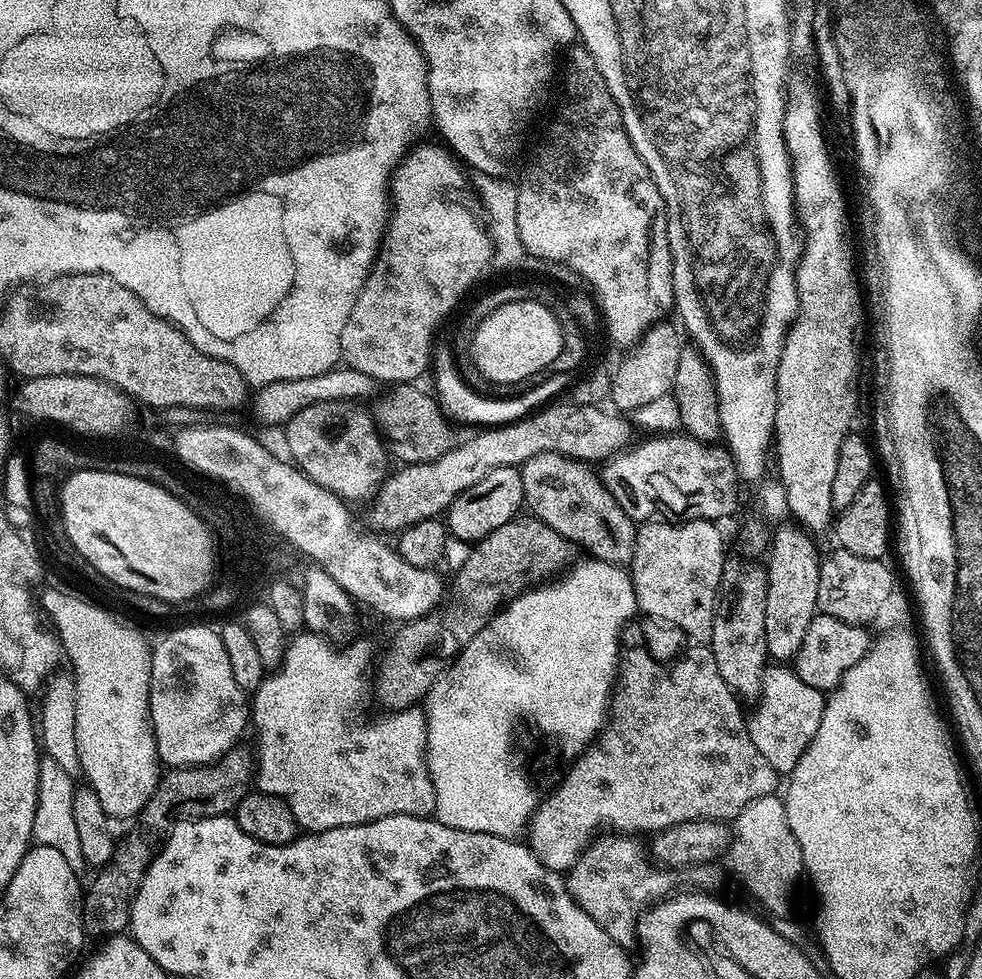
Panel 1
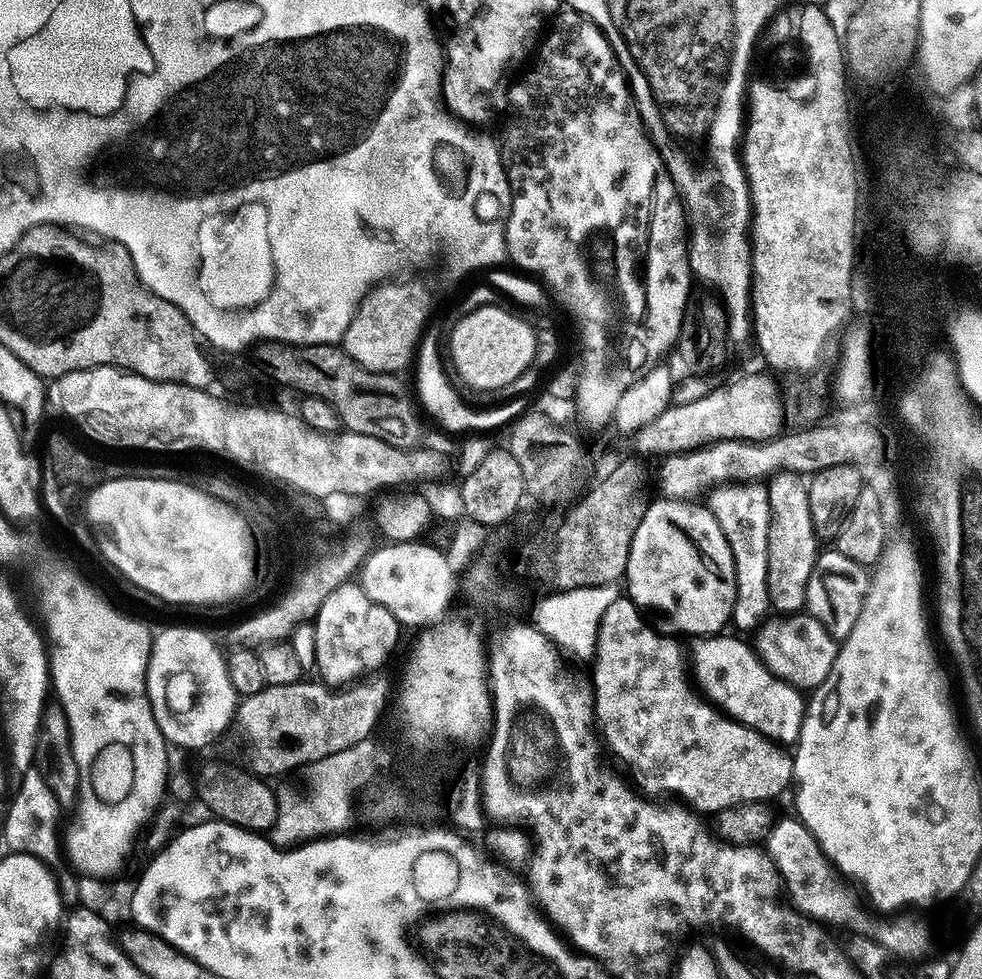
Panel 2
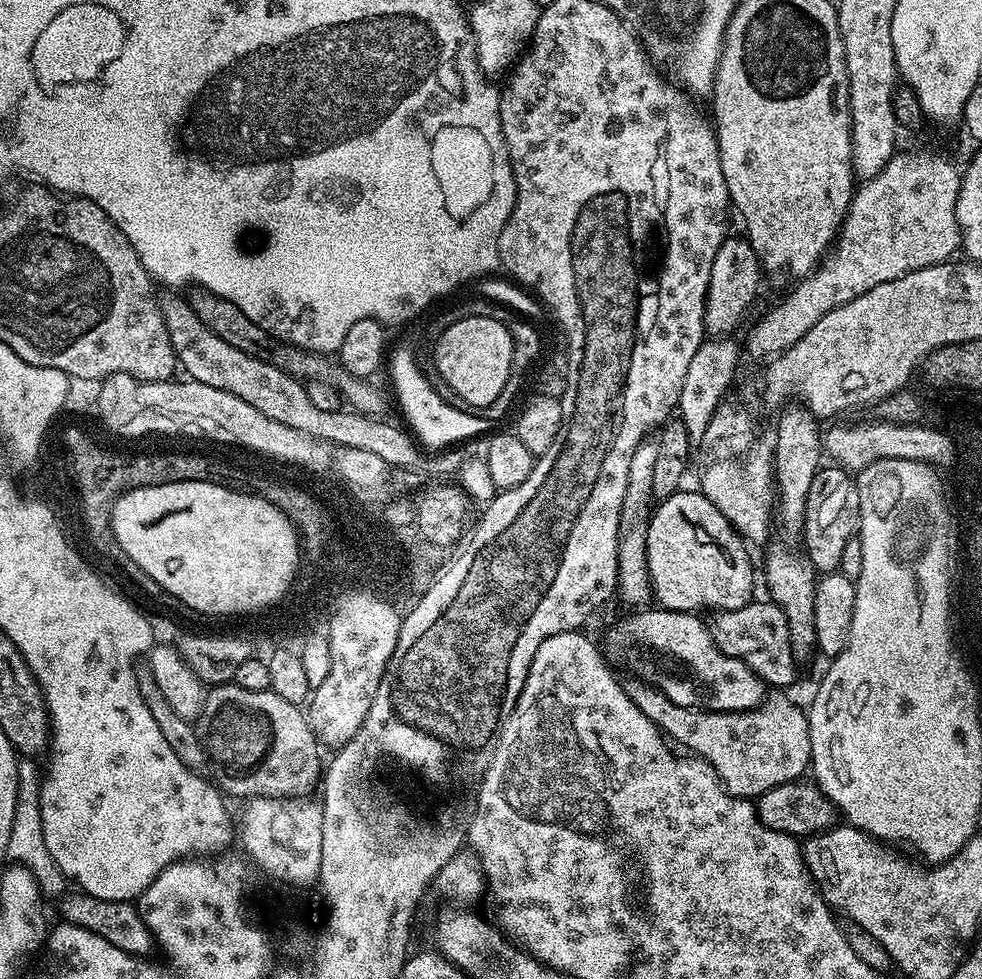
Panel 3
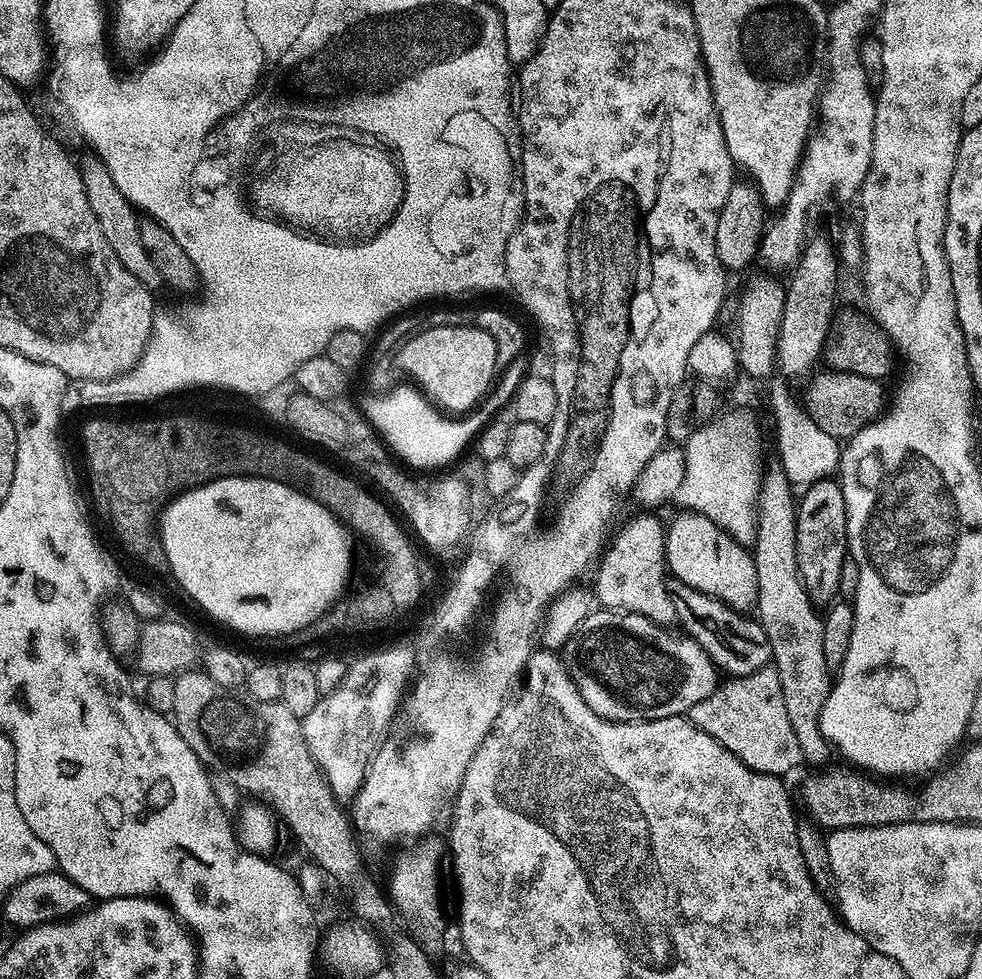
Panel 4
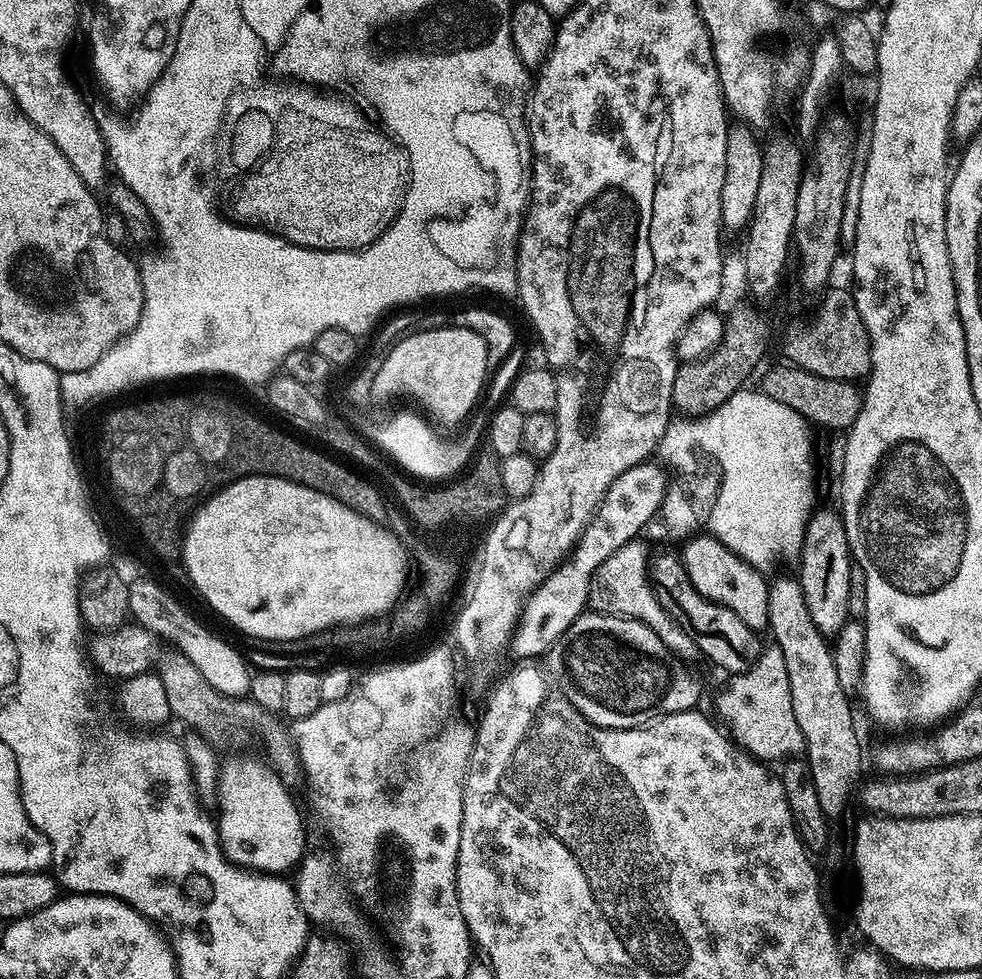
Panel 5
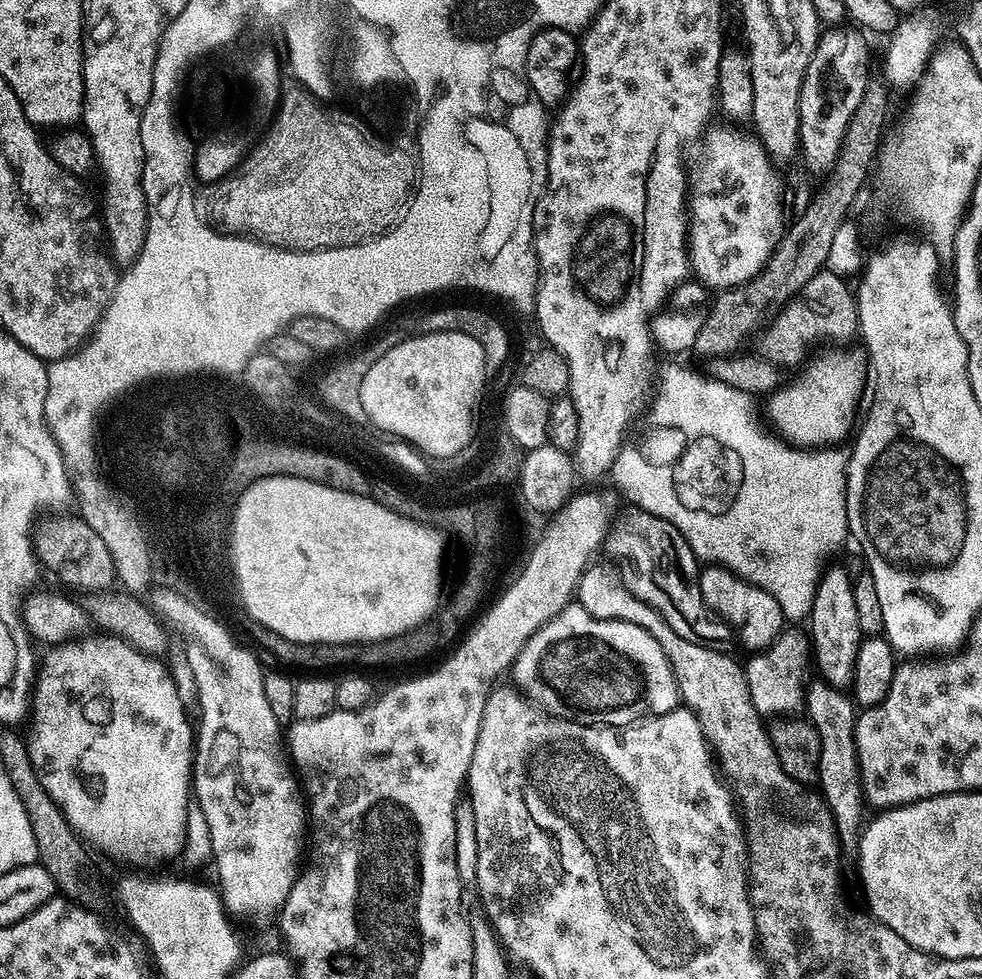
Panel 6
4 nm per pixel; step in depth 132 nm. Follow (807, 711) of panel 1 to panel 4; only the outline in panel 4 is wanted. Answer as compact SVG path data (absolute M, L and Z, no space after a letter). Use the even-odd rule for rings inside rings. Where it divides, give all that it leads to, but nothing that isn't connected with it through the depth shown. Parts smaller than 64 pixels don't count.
M592 610L562 649L564 665L578 686L586 706L607 720L657 720L667 716L684 716L718 687L718 669L698 642L680 630L656 624L633 612Z

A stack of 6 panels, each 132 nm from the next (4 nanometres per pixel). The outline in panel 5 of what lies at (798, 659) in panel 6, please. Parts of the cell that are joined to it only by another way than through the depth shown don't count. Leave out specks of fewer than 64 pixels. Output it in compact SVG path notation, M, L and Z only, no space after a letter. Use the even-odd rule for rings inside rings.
M764 646L760 656L744 672L737 672L720 696L720 712L732 726L731 735L760 762L796 758L804 752L804 735L794 718L794 702L790 698L790 678L786 674L786 658L775 646Z

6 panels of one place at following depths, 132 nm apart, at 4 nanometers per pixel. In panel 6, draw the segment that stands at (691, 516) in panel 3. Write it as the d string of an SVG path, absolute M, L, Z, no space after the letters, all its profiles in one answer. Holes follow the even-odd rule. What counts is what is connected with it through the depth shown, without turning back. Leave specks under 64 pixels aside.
M708 566L700 573L700 589L702 598L709 612L720 617L729 628L733 637L744 648L749 648L749 653L755 654L770 647L785 631L786 621L778 602L766 594L758 586L741 580L733 572L719 566Z

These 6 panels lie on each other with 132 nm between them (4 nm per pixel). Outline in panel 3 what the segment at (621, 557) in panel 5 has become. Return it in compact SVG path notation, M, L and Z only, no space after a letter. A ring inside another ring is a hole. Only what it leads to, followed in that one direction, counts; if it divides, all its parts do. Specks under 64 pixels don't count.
M645 438L634 450L630 458L630 474L626 494L622 498L620 511L620 541L618 550L618 574L616 575L616 592L632 606L644 606L653 599L652 583L648 573L648 559L646 558L646 538L648 537L648 521L652 519L654 511L654 497L652 482L654 480L654 457L658 454L655 439Z

